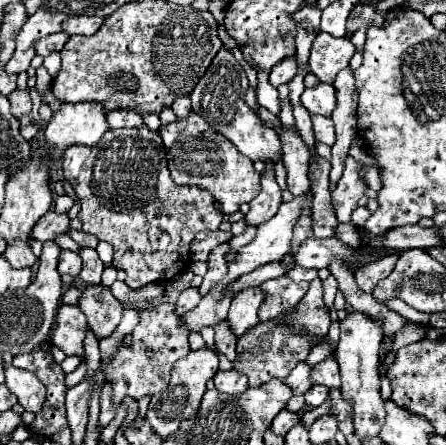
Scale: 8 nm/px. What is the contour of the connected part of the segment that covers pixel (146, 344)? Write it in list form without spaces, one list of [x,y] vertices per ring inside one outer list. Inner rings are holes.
[[[161,302],[157,306],[147,306],[139,310],[139,324],[131,332],[131,346],[121,344],[119,352],[109,358],[109,362],[101,368],[105,372],[105,382],[113,386],[113,406],[119,406],[123,396],[141,398],[145,394],[157,394],[171,380],[173,364],[189,354],[187,344],[189,332],[181,328],[181,318],[175,314],[175,306],[171,302]]]

